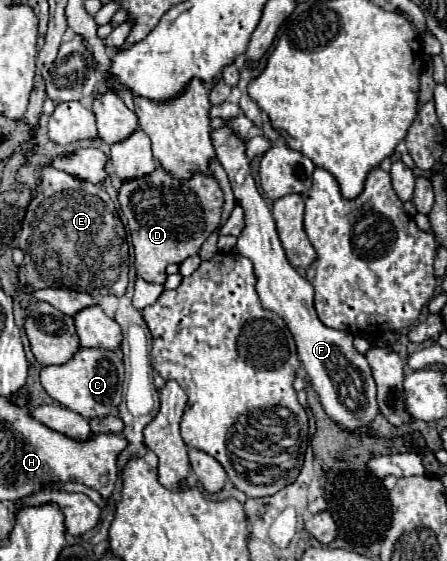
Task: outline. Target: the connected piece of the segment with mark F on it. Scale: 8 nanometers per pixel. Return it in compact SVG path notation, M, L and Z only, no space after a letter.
M228 123L218 129L212 129L210 139L216 151L216 159L222 163L224 171L228 173L236 203L244 209L244 229L238 237L236 247L240 255L248 257L254 263L256 291L260 295L264 309L278 313L286 321L296 341L300 363L306 369L308 379L314 391L318 393L324 411L338 425L342 425L342 429L358 429L360 425L370 425L378 413L378 403L376 403L376 385L366 357L354 349L352 345L354 337L348 331L330 329L318 319L314 311L314 287L304 277L300 277L300 273L288 263L284 255L284 249L276 233L274 217L266 201L258 193L252 175L252 165L246 155L244 139L240 139Z

